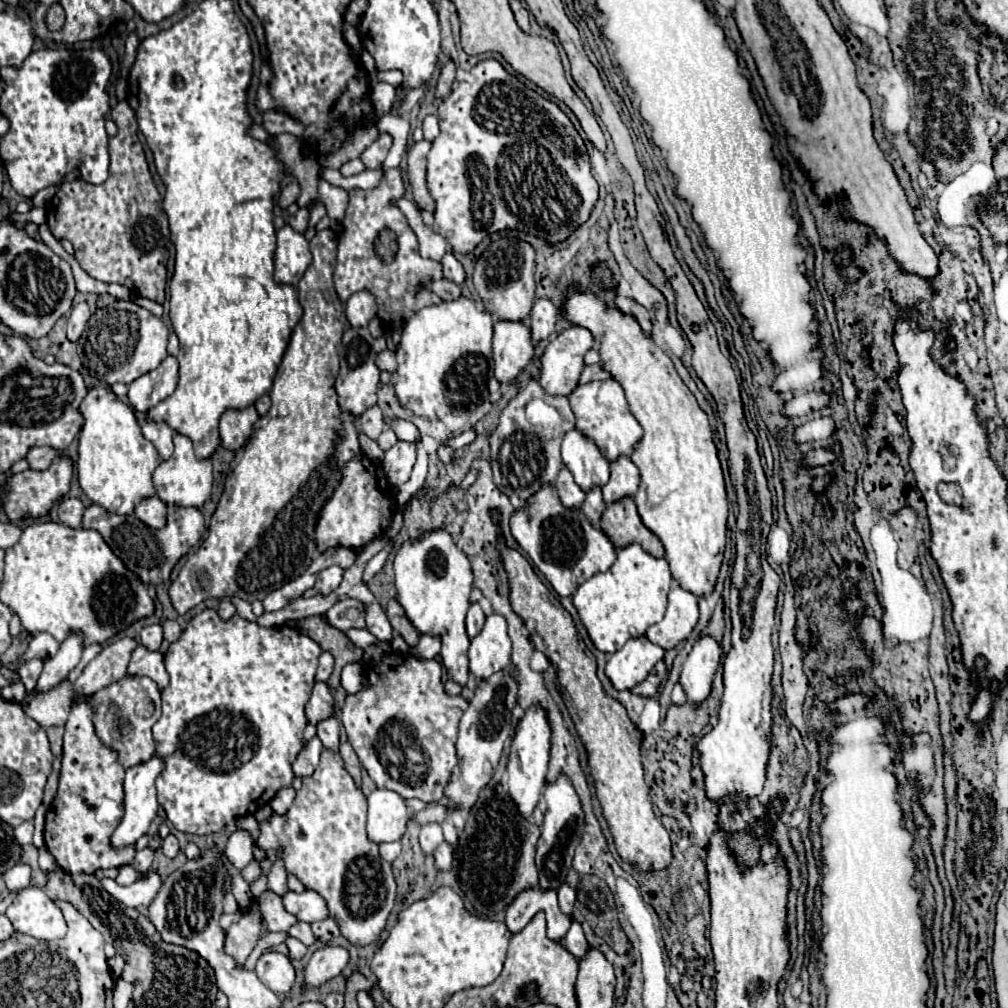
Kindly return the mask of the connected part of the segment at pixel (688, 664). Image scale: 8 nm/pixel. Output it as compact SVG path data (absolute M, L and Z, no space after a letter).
M709 636L699 638L699 642L695 642L693 650L689 652L679 682L691 706L699 706L709 696L719 666L719 658L721 646Z

